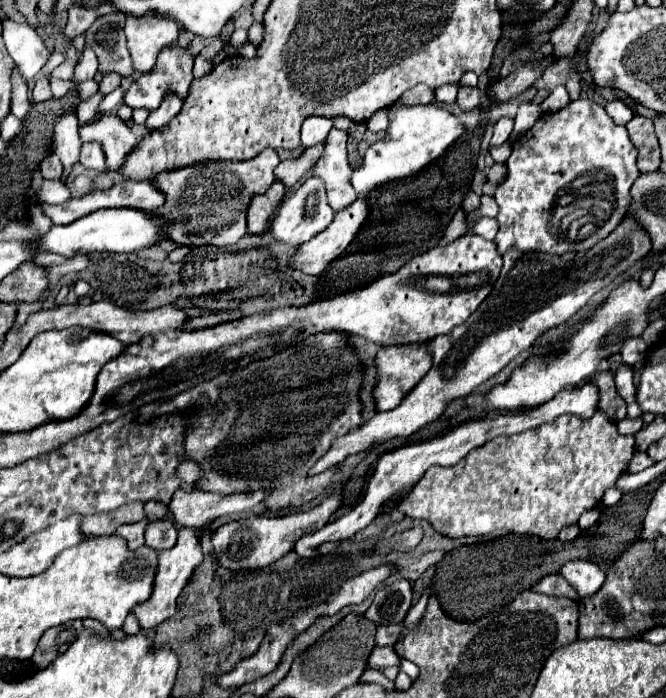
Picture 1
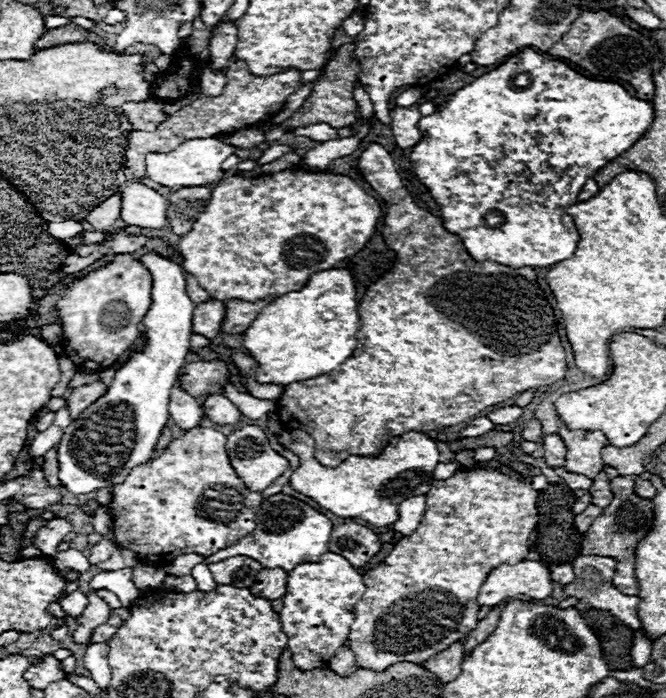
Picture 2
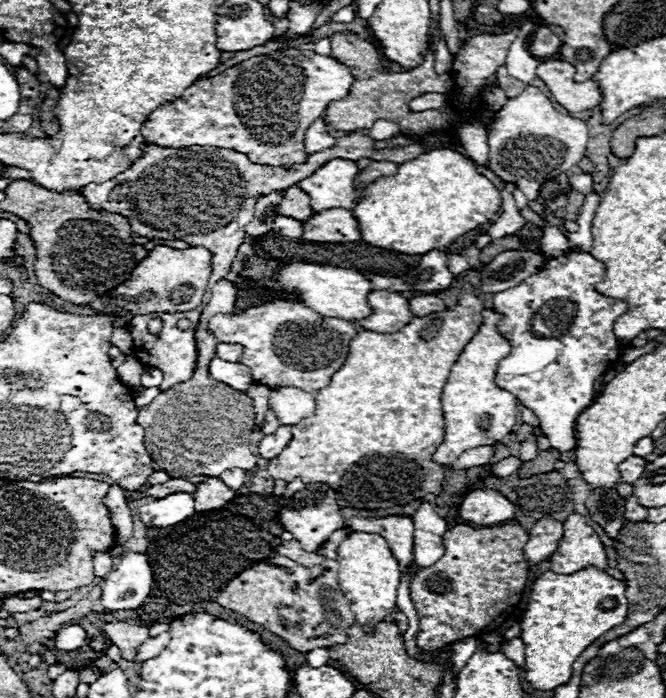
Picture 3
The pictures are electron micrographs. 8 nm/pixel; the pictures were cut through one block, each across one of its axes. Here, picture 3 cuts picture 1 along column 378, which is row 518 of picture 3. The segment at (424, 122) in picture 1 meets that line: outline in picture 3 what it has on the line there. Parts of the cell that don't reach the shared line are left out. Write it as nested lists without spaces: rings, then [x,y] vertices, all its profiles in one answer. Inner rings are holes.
[[[174,492],[140,506],[140,518],[146,528],[174,526],[194,514],[194,498],[186,492]]]

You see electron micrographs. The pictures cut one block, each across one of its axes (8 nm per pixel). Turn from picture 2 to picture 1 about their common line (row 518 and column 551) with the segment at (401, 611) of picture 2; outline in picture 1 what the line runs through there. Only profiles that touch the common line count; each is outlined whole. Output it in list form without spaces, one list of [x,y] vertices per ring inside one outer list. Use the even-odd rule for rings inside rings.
[[[600,408],[592,420],[580,420],[580,416],[560,416],[552,424],[542,424],[528,432],[514,436],[496,436],[478,450],[472,450],[460,464],[452,468],[432,466],[420,478],[420,484],[404,496],[400,512],[416,520],[428,520],[436,532],[448,538],[482,536],[494,530],[510,530],[516,534],[534,534],[540,538],[556,538],[564,526],[576,524],[580,514],[596,508],[608,488],[616,486],[616,480],[628,472],[628,462],[636,452],[634,436],[622,436],[616,430],[616,422],[610,420]]]

